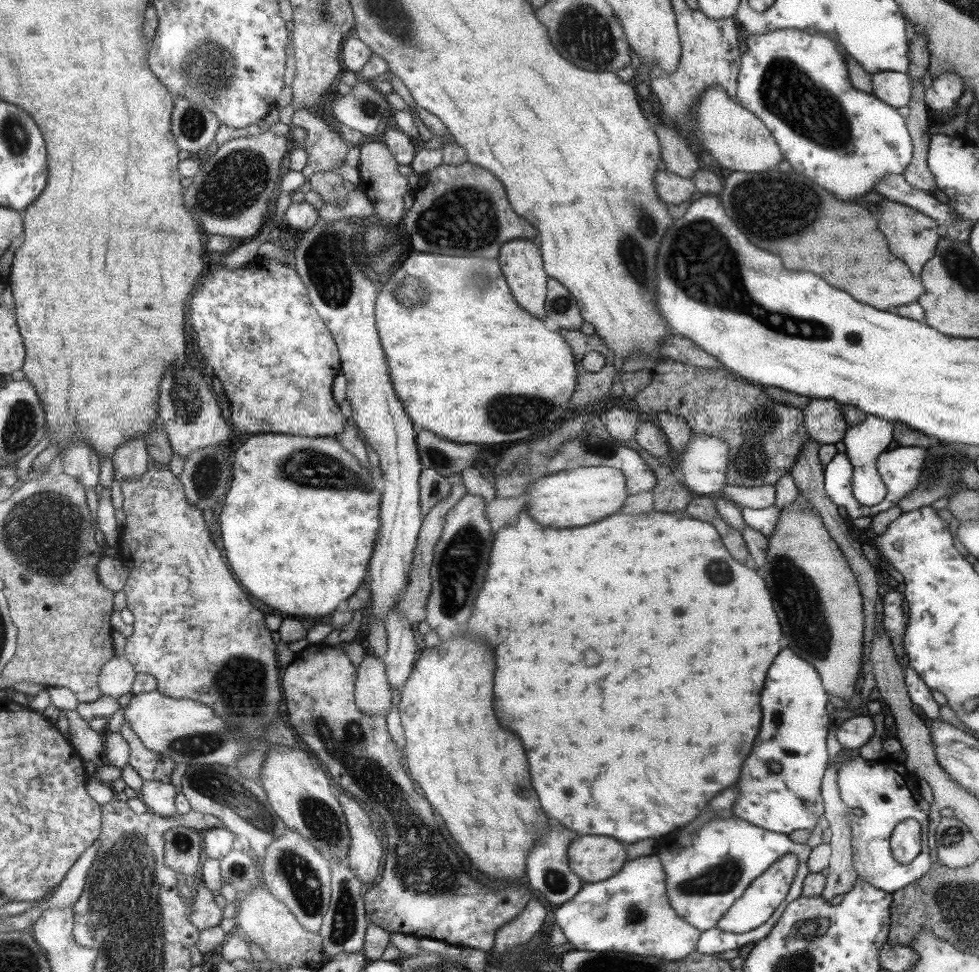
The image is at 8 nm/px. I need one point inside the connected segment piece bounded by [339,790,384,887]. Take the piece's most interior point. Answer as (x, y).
(364, 855)

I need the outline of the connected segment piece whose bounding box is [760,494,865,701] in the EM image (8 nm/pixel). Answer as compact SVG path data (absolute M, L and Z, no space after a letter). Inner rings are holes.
M801 494L798 499L781 508L778 525L770 535L766 563L760 572L766 574L766 582L770 582L770 590L774 590L774 606L778 606L778 618L782 618L782 626L786 626L788 648L798 650L800 658L817 667L818 674L830 696L838 696L845 701L856 694L858 676L862 671L862 658L865 658L865 610L862 610L862 594L858 590L858 581L852 574L849 562L842 554L841 547L830 537L822 517L812 508L808 499Z

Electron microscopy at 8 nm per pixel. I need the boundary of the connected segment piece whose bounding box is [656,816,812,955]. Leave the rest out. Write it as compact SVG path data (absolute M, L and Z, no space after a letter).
M732 816L730 820L714 818L706 822L698 832L678 832L678 850L674 834L660 840L656 854L660 856L662 867L665 868L666 888L670 906L676 910L680 918L698 927L700 932L706 932L710 928L716 928L718 920L726 914L726 911L735 900L738 900L744 890L752 882L762 876L770 866L786 854L798 856L798 873L791 884L791 889L786 898L775 910L773 918L768 919L762 926L743 934L722 934L724 940L702 940L698 942L698 950L707 955L717 955L720 952L742 949L749 943L756 943L766 939L777 920L782 916L784 909L802 895L802 886L808 877L808 856L810 847L805 843L794 843L786 834L756 827L751 822Z

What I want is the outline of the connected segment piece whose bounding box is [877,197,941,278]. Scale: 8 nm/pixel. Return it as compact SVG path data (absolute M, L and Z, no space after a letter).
M883 197L877 206L878 216L880 216L878 226L882 226L882 234L886 234L886 238L890 238L890 250L894 250L894 254L898 254L898 258L906 258L904 262L910 267L914 277L920 278L926 264L937 253L938 240L941 238L938 222L914 207L894 202L886 197Z

